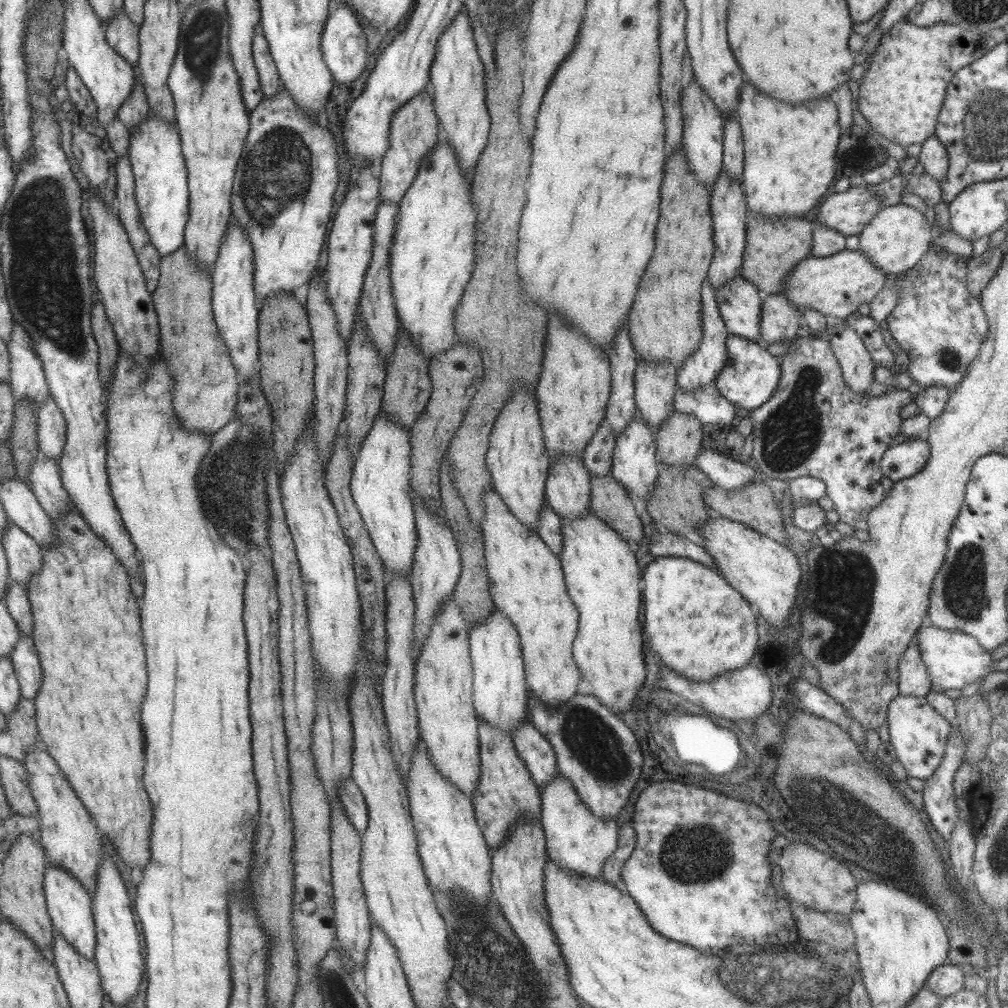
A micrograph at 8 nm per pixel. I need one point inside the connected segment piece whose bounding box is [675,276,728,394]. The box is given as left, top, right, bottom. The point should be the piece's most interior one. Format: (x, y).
(702, 367)

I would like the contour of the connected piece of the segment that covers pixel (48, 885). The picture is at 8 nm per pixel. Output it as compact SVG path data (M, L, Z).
M48 866L43 875L43 892L46 912L51 920L52 930L61 934L63 939L73 946L79 955L93 960L96 946L96 931L91 913L91 899L83 885L61 867Z

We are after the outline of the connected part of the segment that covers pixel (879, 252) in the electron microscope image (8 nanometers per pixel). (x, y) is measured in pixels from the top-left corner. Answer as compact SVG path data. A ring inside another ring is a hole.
M901 202L891 206L881 206L879 212L857 237L858 250L886 275L905 273L915 266L929 250L929 244L934 239L934 235L931 235L930 223L923 213Z

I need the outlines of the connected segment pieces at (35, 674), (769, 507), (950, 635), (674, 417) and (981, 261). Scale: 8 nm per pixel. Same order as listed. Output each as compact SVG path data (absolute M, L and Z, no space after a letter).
M20 633L9 653L13 670L20 688L20 696L33 700L42 681L42 672L35 645L32 637Z
M752 481L735 491L727 491L713 485L704 491L702 500L706 507L717 512L721 517L733 522L740 522L756 530L759 534L772 538L779 544L787 545L788 539L783 529L781 512L773 501L771 490L762 482Z
M931 625L919 628L914 638L915 645L919 649L919 657L925 665L934 689L961 689L967 684L982 682L983 677L989 674L989 666L992 662L989 651L984 651L975 638L968 634L954 630L941 630Z
M673 410L653 434L658 462L669 467L694 466L701 450L701 426L691 414Z
M989 247L982 254L978 256L971 254L969 259L965 259L967 274L965 286L973 296L979 295L989 280L993 278L995 271L1001 264L1002 256L1003 252L999 247Z

